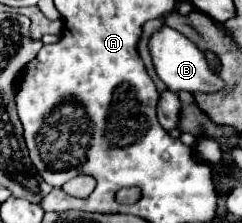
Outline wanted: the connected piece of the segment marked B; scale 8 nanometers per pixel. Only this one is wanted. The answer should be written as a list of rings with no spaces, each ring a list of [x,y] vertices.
[[[164,27],[150,39],[150,53],[152,61],[156,65],[158,77],[166,83],[166,87],[174,93],[178,91],[190,91],[190,93],[218,93],[226,87],[226,83],[220,79],[218,71],[210,65],[204,51],[198,49],[196,43],[186,39],[182,33],[178,33],[172,27]]]

